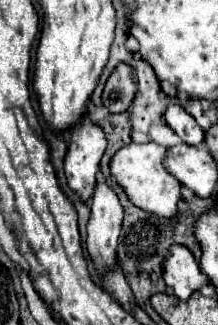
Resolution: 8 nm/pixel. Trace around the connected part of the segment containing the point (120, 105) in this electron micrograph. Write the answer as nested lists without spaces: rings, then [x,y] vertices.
[[[118,64],[116,70],[110,74],[106,86],[104,86],[104,94],[102,94],[104,106],[112,114],[126,112],[132,104],[134,94],[136,94],[134,70],[128,64]]]

